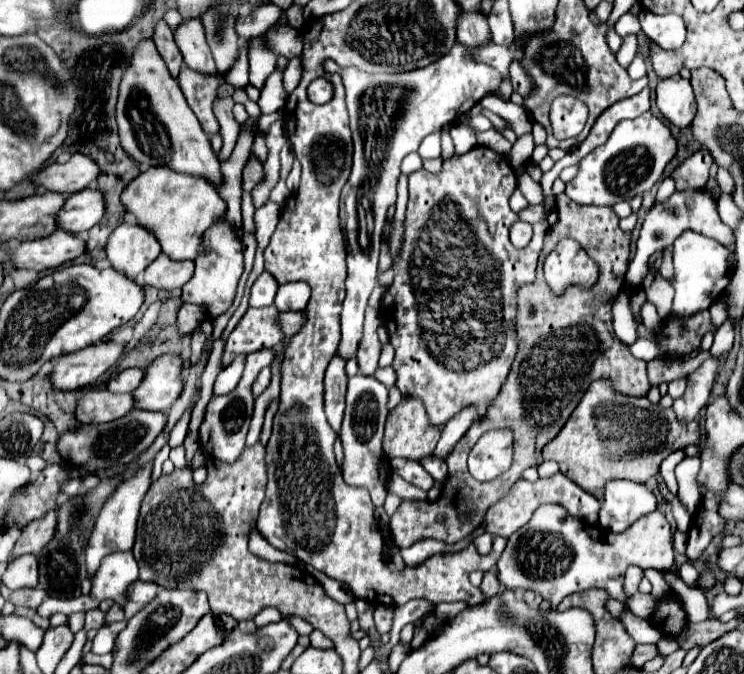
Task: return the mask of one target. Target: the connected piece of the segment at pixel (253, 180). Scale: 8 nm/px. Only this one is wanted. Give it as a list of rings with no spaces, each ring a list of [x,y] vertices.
[[[250,154],[248,162],[246,162],[244,170],[242,170],[242,186],[244,186],[244,190],[250,192],[258,184],[258,174],[262,174],[262,162],[254,154]]]

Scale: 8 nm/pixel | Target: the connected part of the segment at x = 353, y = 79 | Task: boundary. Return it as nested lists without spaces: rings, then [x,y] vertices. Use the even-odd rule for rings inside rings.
[[[456,44],[434,64],[402,74],[368,74],[352,66],[340,68],[354,140],[352,174],[340,198],[340,226],[348,254],[346,300],[342,304],[342,340],[338,348],[338,354],[344,358],[352,358],[356,354],[362,338],[364,310],[376,286],[386,212],[396,202],[396,182],[402,158],[418,150],[424,136],[438,132],[444,124],[464,116],[474,104],[502,84],[500,72],[488,64],[472,62],[470,52],[472,48]]]

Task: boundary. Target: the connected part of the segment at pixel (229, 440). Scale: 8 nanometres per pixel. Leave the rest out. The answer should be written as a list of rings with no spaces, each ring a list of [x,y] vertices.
[[[264,348],[260,352],[252,352],[248,354],[246,358],[246,368],[244,368],[244,374],[242,374],[242,380],[240,384],[224,394],[224,396],[212,396],[212,400],[208,402],[206,406],[206,414],[204,414],[204,422],[200,426],[200,446],[204,448],[204,452],[210,456],[210,458],[216,458],[216,460],[222,460],[226,464],[232,464],[242,448],[244,448],[244,440],[246,440],[246,434],[248,434],[248,424],[250,424],[250,416],[252,416],[252,406],[254,406],[254,396],[252,396],[252,384],[254,380],[258,378],[260,370],[264,366],[270,366],[276,358],[276,350],[274,348]]]

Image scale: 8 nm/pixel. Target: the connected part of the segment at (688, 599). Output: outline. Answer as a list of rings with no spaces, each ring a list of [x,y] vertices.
[[[668,572],[668,576],[666,576],[670,588],[674,588],[682,596],[682,602],[684,602],[684,608],[686,608],[686,614],[688,614],[688,620],[690,622],[708,620],[710,618],[710,604],[706,600],[704,592],[698,590],[698,588],[690,588],[680,578],[678,580],[676,578],[678,576],[674,572]]]

